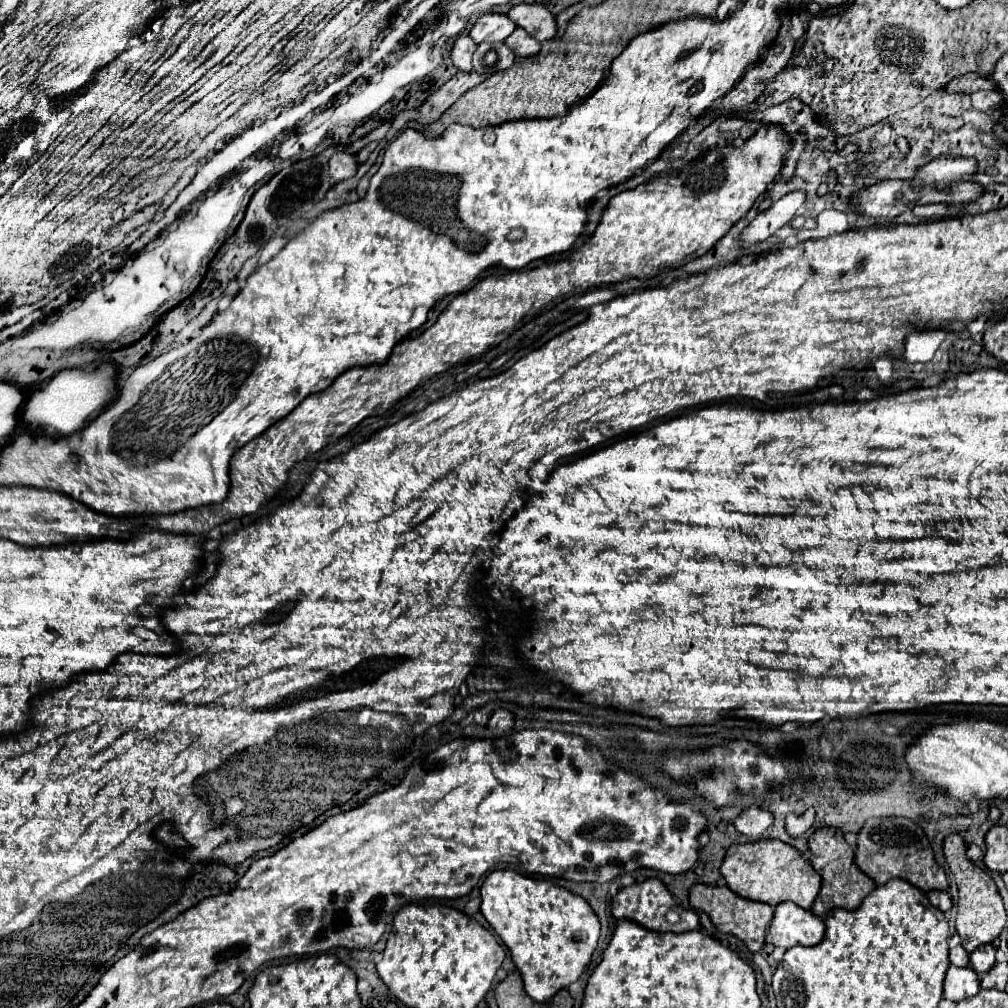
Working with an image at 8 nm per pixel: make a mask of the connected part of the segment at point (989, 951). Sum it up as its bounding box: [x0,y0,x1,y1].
[970,945,994,975]

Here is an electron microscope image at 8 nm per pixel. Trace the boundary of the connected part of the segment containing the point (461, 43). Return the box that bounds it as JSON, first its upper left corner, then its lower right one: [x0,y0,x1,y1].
[450,35,478,71]

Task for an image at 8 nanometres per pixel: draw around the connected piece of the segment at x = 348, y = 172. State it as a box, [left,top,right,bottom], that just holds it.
[330,151,358,183]

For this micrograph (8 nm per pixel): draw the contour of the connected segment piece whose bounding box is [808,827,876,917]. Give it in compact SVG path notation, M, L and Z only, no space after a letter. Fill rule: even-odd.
M820 827L808 839L808 845L810 845L810 853L812 853L810 855L810 863L822 877L820 895L816 897L816 901L812 905L812 913L814 915L824 917L834 907L842 907L842 909L854 911L856 907L862 905L864 897L876 889L876 883L856 867L856 863L854 863L854 849L844 841L844 835L842 835L840 829Z

